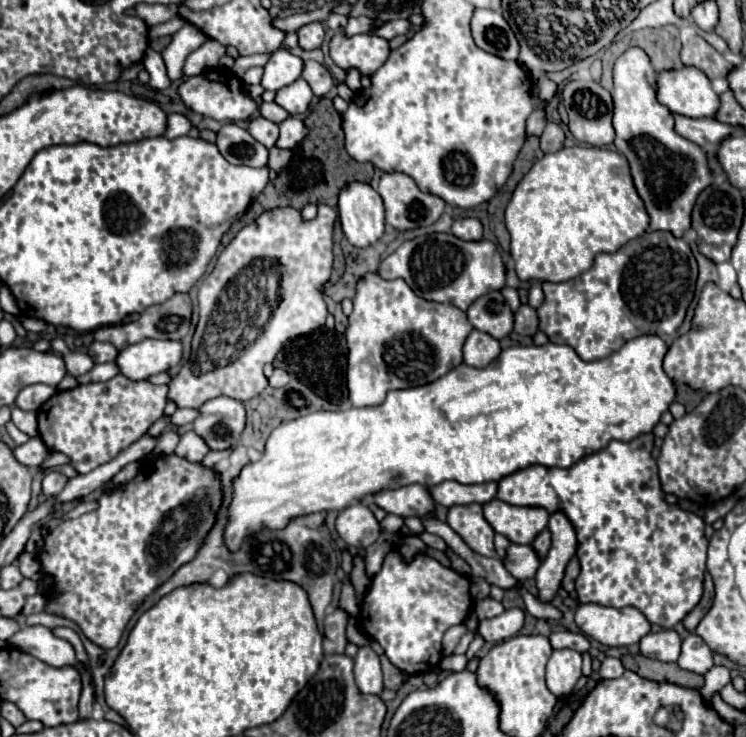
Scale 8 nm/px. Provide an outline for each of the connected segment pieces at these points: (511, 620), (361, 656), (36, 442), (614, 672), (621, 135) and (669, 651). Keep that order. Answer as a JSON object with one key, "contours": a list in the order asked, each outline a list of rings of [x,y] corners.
{"contours":[[[[518,608],[506,610],[504,614],[496,618],[486,618],[478,626],[478,634],[486,642],[500,642],[506,638],[512,638],[524,624],[524,612]]],[[[360,646],[354,658],[354,676],[360,692],[364,694],[380,694],[382,692],[382,668],[380,658],[370,646]]],[[[40,436],[30,438],[28,442],[16,446],[12,452],[14,452],[16,460],[18,460],[20,464],[28,466],[28,468],[38,468],[38,464],[42,464],[42,462],[46,460],[46,456],[50,454],[50,452],[46,450],[46,446],[42,444],[42,438],[40,438]]],[[[606,658],[598,670],[600,678],[618,678],[624,672],[624,666],[618,658]]],[[[642,48],[626,50],[614,64],[614,146],[628,158],[634,186],[650,214],[650,230],[668,230],[682,236],[690,228],[694,200],[710,184],[706,154],[674,132],[672,112],[656,100],[656,70]]],[[[660,630],[650,632],[640,640],[640,652],[648,658],[676,662],[680,656],[680,636],[676,630]]]]}

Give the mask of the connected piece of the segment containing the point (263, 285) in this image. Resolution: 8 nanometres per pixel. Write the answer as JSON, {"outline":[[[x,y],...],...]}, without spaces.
{"outline":[[[326,204],[318,206],[318,216],[310,222],[300,222],[300,212],[294,208],[274,208],[258,216],[252,224],[244,226],[236,234],[236,238],[218,256],[218,262],[210,276],[200,284],[200,322],[192,338],[192,356],[168,384],[170,400],[174,400],[180,408],[200,408],[204,402],[222,394],[240,402],[252,400],[268,386],[264,364],[276,358],[284,342],[288,338],[310,334],[324,326],[328,310],[320,288],[332,272],[334,222],[336,212]]]}

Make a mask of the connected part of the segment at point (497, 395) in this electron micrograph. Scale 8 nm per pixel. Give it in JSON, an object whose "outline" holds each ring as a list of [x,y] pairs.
{"outline":[[[654,334],[638,336],[630,342],[626,342],[610,358],[592,360],[592,362],[584,362],[570,346],[562,346],[562,344],[550,344],[548,342],[544,346],[510,346],[510,348],[502,350],[500,356],[482,370],[472,368],[468,364],[460,364],[458,368],[450,370],[448,374],[444,374],[436,382],[408,388],[408,390],[388,392],[386,400],[378,406],[350,408],[344,412],[312,412],[312,414],[300,416],[296,420],[284,422],[270,434],[270,438],[266,442],[266,450],[262,454],[262,460],[252,462],[246,468],[242,468],[240,476],[234,480],[234,500],[230,506],[230,524],[226,528],[226,544],[230,550],[234,550],[234,548],[238,548],[238,544],[242,544],[242,540],[250,532],[256,532],[262,526],[284,528],[288,524],[288,520],[292,520],[300,514],[306,514],[306,512],[342,510],[348,504],[352,504],[354,500],[362,500],[364,496],[376,494],[384,488],[392,490],[392,488],[400,488],[400,486],[408,486],[408,484],[434,486],[434,484],[440,484],[440,480],[456,480],[460,484],[482,484],[482,482],[490,482],[490,480],[500,480],[500,478],[516,472],[518,468],[526,468],[532,464],[542,464],[546,468],[570,468],[582,456],[602,450],[614,438],[628,442],[640,434],[650,434],[654,430],[654,426],[660,422],[660,416],[668,410],[668,406],[676,398],[674,382],[672,382],[672,378],[666,376],[666,372],[662,368],[666,352],[668,352],[668,344],[660,336],[654,336]]]}

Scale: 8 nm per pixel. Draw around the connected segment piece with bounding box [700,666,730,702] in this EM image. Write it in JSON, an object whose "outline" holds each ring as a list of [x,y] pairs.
{"outline":[[[712,666],[708,672],[706,672],[706,684],[704,688],[700,690],[700,694],[704,696],[706,702],[710,702],[710,696],[718,690],[722,690],[728,682],[730,682],[730,670],[726,666]]]}

